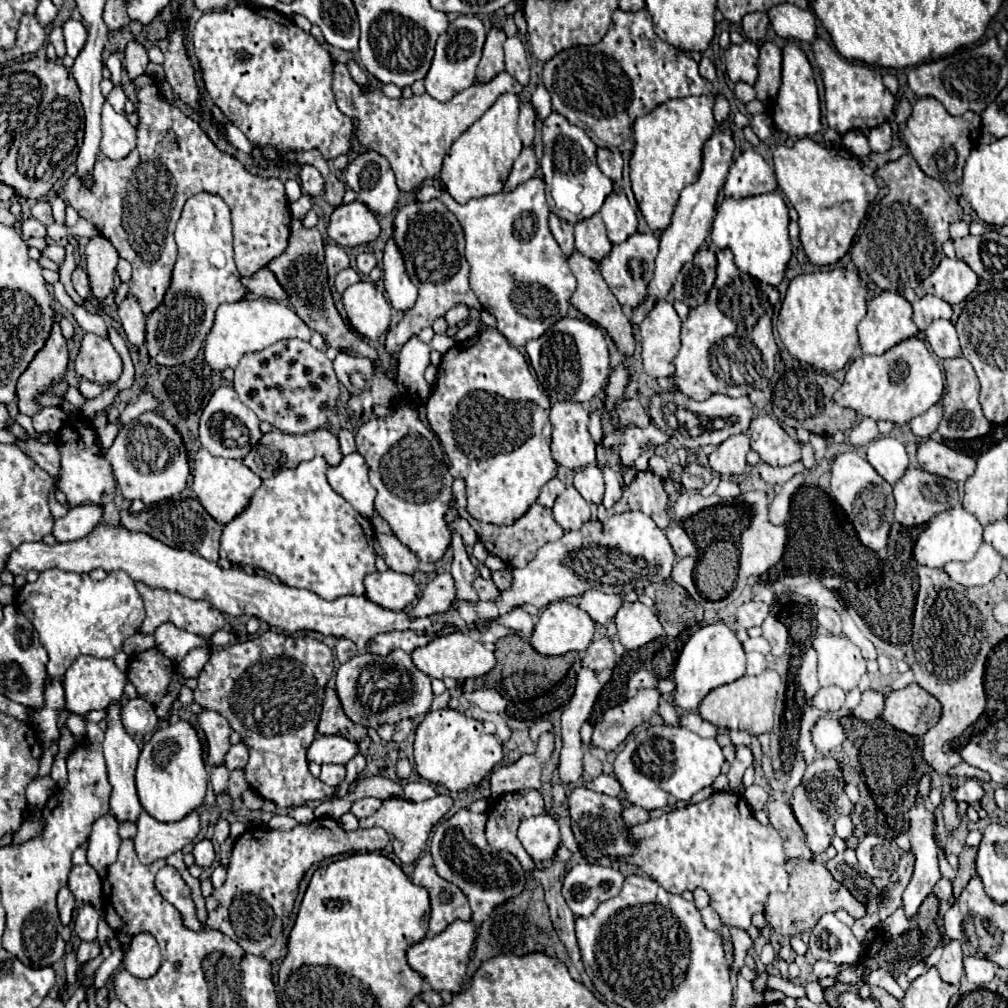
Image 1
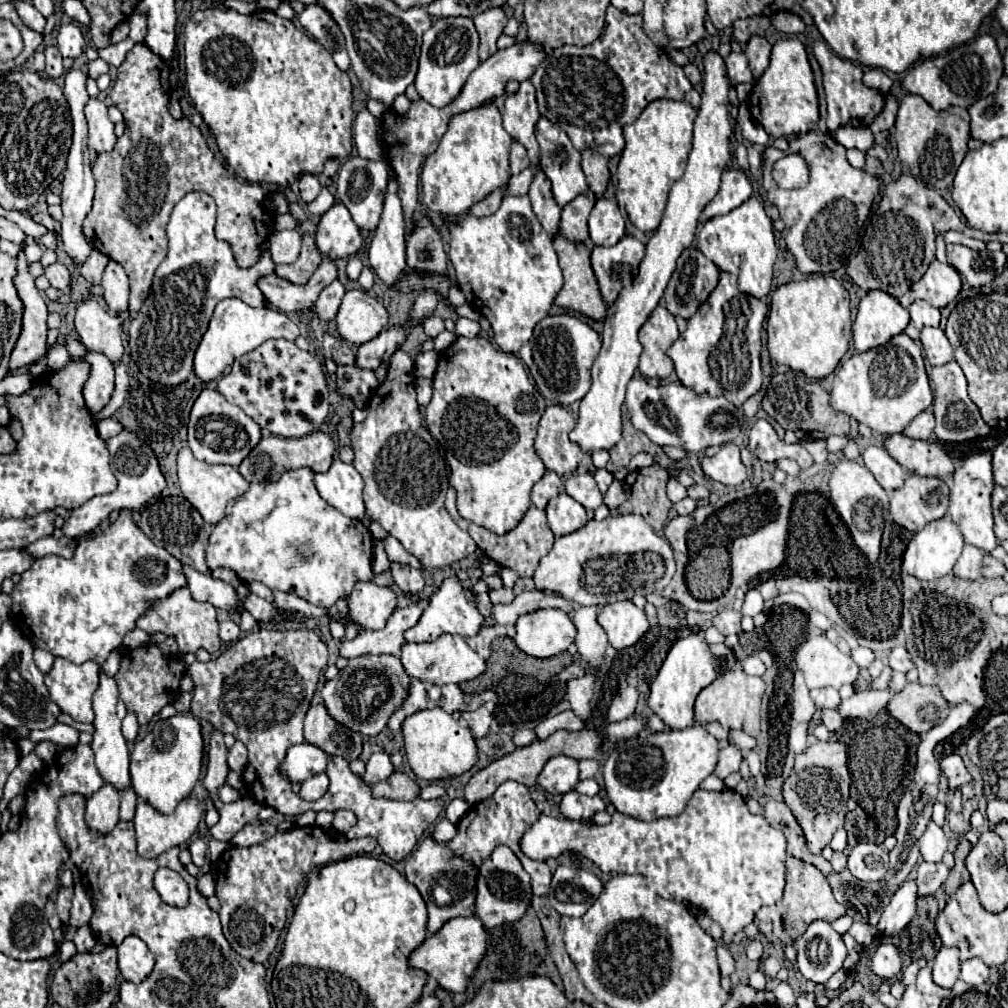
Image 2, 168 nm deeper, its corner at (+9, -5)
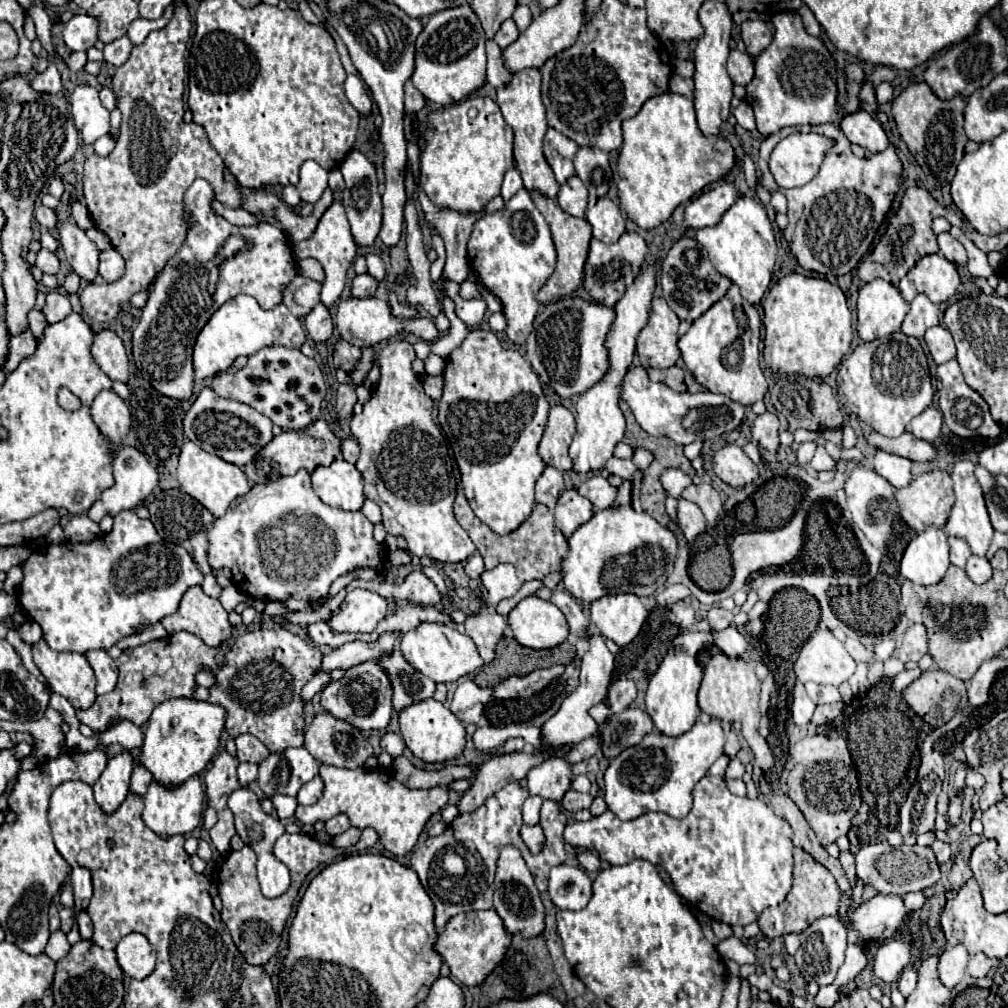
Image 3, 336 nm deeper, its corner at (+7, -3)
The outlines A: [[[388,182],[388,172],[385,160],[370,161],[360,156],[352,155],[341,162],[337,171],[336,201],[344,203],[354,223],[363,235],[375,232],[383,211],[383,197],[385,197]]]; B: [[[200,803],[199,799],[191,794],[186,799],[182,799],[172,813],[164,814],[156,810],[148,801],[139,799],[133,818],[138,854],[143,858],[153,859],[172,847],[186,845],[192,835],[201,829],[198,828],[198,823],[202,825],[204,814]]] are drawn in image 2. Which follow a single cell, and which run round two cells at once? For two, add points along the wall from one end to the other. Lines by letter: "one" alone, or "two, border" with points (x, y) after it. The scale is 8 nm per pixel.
A: one
B: one

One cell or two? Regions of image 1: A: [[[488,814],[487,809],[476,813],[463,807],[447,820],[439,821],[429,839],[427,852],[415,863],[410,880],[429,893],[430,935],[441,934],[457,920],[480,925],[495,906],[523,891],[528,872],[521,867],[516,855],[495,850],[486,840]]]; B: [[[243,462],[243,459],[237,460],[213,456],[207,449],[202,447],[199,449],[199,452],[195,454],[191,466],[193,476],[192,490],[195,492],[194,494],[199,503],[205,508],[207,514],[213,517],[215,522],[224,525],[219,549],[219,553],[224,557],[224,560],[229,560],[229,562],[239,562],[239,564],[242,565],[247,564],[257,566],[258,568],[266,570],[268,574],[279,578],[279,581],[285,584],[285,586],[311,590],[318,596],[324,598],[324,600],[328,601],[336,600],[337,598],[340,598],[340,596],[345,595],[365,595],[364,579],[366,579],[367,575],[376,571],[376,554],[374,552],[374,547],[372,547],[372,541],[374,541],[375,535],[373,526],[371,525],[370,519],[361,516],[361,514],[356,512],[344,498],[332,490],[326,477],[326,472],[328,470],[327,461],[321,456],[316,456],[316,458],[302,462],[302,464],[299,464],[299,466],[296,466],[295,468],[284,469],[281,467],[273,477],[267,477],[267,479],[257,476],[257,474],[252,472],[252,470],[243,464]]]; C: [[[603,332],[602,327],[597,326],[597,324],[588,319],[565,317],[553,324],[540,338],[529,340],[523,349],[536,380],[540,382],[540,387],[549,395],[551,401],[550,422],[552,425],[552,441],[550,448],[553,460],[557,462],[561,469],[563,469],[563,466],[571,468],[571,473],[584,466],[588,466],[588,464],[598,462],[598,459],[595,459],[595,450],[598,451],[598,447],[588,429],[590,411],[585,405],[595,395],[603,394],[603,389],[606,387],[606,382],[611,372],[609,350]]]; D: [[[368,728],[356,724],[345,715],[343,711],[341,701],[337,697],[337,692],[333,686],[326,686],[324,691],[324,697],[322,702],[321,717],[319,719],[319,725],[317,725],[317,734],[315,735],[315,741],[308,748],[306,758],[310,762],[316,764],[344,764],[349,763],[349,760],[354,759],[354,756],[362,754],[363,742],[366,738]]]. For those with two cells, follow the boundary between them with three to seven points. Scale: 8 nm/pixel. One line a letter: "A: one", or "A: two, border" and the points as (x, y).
A: two, border (427, 851), (434, 870), (452, 883), (466, 898), (472, 920)
B: two, border (263, 478), (250, 498), (250, 502), (241, 513), (224, 525)
C: two, border (551, 403), (570, 400), (578, 401), (584, 405)
D: two, border (317, 733), (337, 733), (361, 744)

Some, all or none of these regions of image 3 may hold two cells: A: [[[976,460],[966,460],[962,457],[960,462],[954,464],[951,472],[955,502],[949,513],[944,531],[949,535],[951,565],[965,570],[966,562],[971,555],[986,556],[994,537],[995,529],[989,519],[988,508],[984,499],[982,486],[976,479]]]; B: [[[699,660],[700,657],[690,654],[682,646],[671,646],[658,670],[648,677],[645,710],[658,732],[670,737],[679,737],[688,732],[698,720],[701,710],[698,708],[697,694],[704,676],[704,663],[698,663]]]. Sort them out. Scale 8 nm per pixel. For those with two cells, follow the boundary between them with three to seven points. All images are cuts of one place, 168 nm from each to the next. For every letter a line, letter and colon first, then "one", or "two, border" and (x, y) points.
A: two, border (949, 536), (961, 538), (967, 544), (972, 554)
B: one

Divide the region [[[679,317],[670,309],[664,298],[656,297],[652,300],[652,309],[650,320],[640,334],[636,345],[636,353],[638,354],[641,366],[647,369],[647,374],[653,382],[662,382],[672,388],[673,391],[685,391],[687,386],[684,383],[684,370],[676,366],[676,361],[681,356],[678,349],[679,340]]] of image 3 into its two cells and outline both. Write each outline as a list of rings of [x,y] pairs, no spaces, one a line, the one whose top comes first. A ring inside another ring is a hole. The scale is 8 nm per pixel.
[[[664,298],[652,300],[650,320],[640,334],[636,345],[641,366],[649,368],[673,367],[681,356],[678,349],[679,317]]]
[[[676,366],[661,368],[649,368],[647,374],[653,382],[662,382],[672,388],[673,391],[685,391],[687,386],[684,383],[684,370]]]

